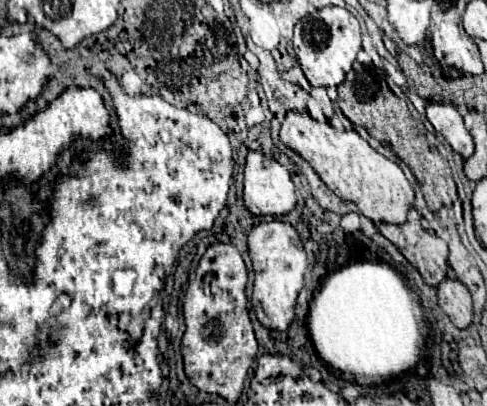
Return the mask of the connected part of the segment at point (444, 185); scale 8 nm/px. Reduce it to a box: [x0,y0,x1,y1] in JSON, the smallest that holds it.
[337,62,451,212]

